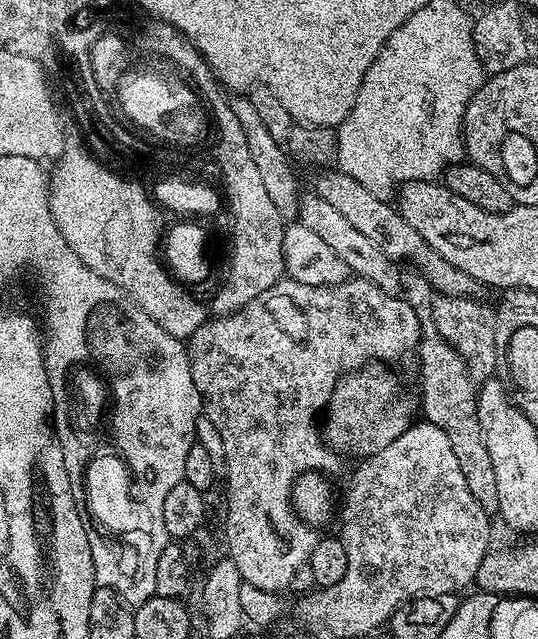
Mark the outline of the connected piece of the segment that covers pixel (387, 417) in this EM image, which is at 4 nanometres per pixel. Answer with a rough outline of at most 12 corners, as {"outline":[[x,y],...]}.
{"outline":[[386,366],[335,384],[321,423],[340,456],[393,445],[417,411]]}

